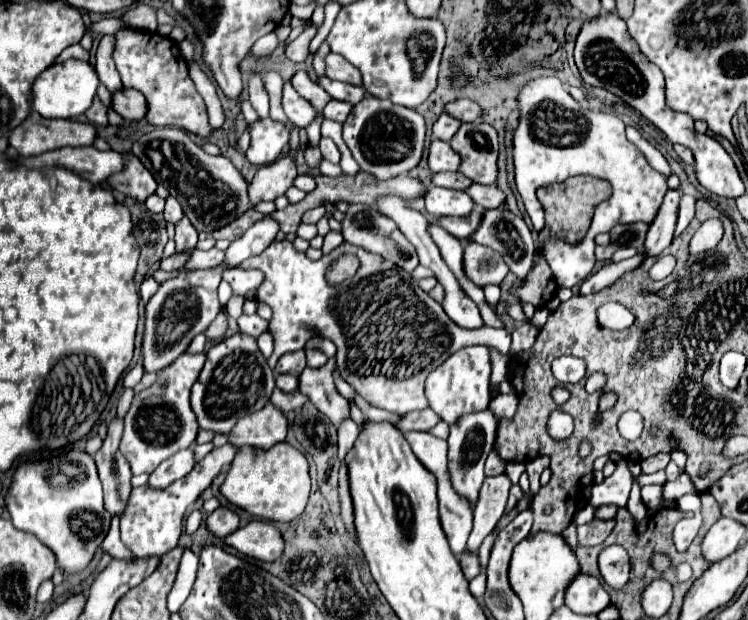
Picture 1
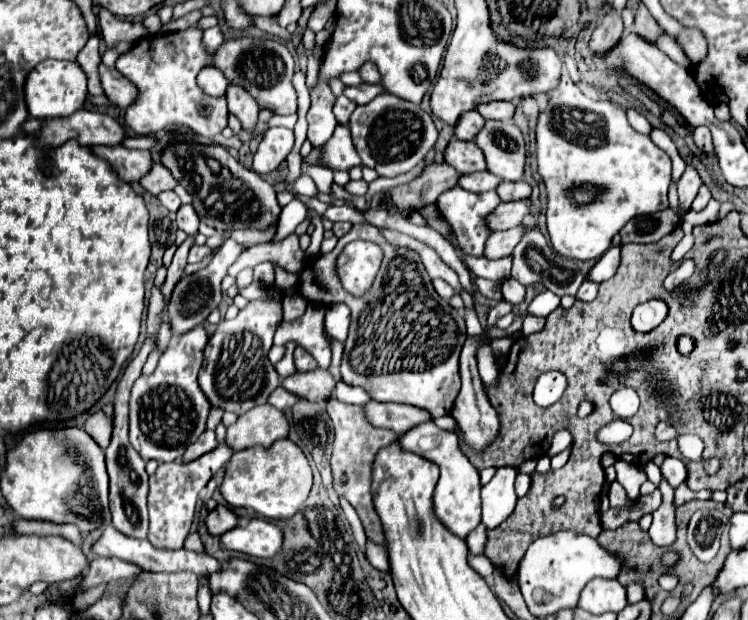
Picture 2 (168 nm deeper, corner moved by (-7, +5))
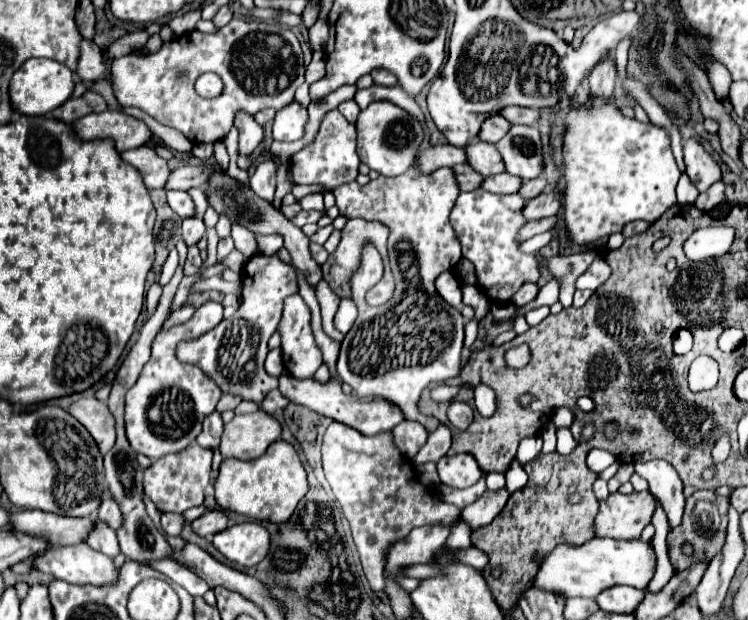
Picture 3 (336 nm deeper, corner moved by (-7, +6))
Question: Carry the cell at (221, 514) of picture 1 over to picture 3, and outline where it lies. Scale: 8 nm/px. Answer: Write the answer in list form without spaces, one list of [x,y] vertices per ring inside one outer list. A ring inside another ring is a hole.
[[[210,510],[192,522],[192,530],[202,538],[210,538],[210,536],[218,534],[220,530],[224,530],[226,522],[228,522],[228,518],[222,510]]]

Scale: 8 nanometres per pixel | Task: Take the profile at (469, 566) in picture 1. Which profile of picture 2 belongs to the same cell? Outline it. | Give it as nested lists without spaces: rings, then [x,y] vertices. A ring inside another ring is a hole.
[[[480,523],[468,537],[466,537],[468,549],[472,555],[484,555],[484,543],[486,543],[486,527]]]

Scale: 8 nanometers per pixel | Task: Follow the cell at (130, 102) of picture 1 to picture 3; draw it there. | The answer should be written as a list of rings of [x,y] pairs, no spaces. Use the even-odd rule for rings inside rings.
[[[92,40],[80,42],[80,58],[76,76],[82,82],[96,82],[98,78],[110,78],[110,68],[104,62],[102,50]]]

